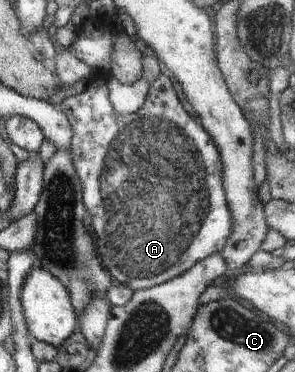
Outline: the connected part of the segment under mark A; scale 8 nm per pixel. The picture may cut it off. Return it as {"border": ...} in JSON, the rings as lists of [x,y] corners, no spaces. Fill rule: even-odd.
{"border":[[[102,73],[93,75],[86,81],[83,92],[68,96],[59,107],[72,123],[73,138],[70,151],[82,186],[83,202],[88,202],[86,198],[90,198],[92,184],[98,184],[96,190],[104,192],[102,200],[108,202],[104,212],[104,218],[108,220],[104,226],[104,238],[106,238],[104,248],[108,250],[104,268],[112,274],[114,282],[126,285],[133,291],[144,290],[161,285],[171,278],[180,277],[181,274],[192,269],[197,262],[204,261],[212,254],[220,253],[232,234],[234,220],[226,200],[226,190],[222,186],[224,168],[222,168],[220,150],[209,131],[194,118],[190,118],[188,112],[182,108],[176,90],[172,90],[170,78],[163,73],[158,74],[158,78],[149,86],[144,104],[136,112],[124,116],[112,109],[106,77],[106,74]],[[102,168],[104,168],[104,178],[92,178],[92,170],[102,176]]]}

